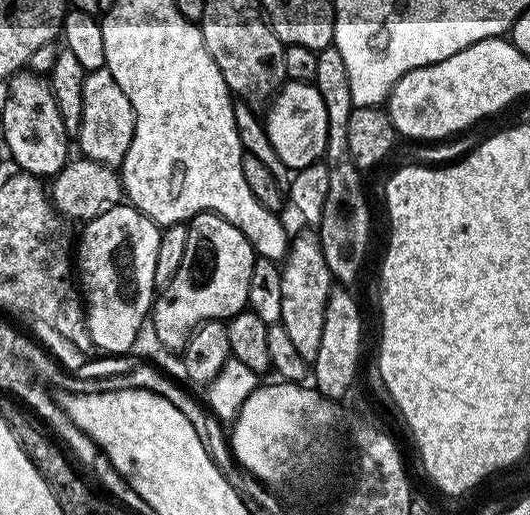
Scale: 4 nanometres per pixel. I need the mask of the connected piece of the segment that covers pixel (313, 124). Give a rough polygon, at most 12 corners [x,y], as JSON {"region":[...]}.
{"region":[[312,84],[274,92],[265,126],[292,172],[327,154],[327,118]]}

